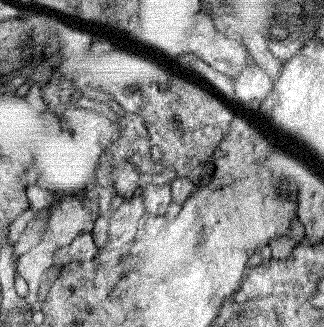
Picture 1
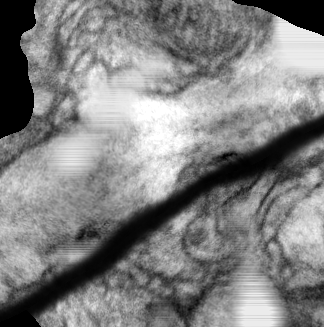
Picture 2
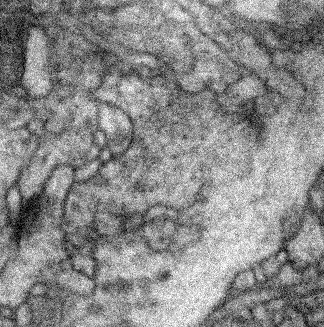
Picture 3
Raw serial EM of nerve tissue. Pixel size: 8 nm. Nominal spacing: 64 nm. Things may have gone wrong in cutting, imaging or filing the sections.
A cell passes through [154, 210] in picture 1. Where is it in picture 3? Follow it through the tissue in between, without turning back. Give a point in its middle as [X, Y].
[159, 232]

